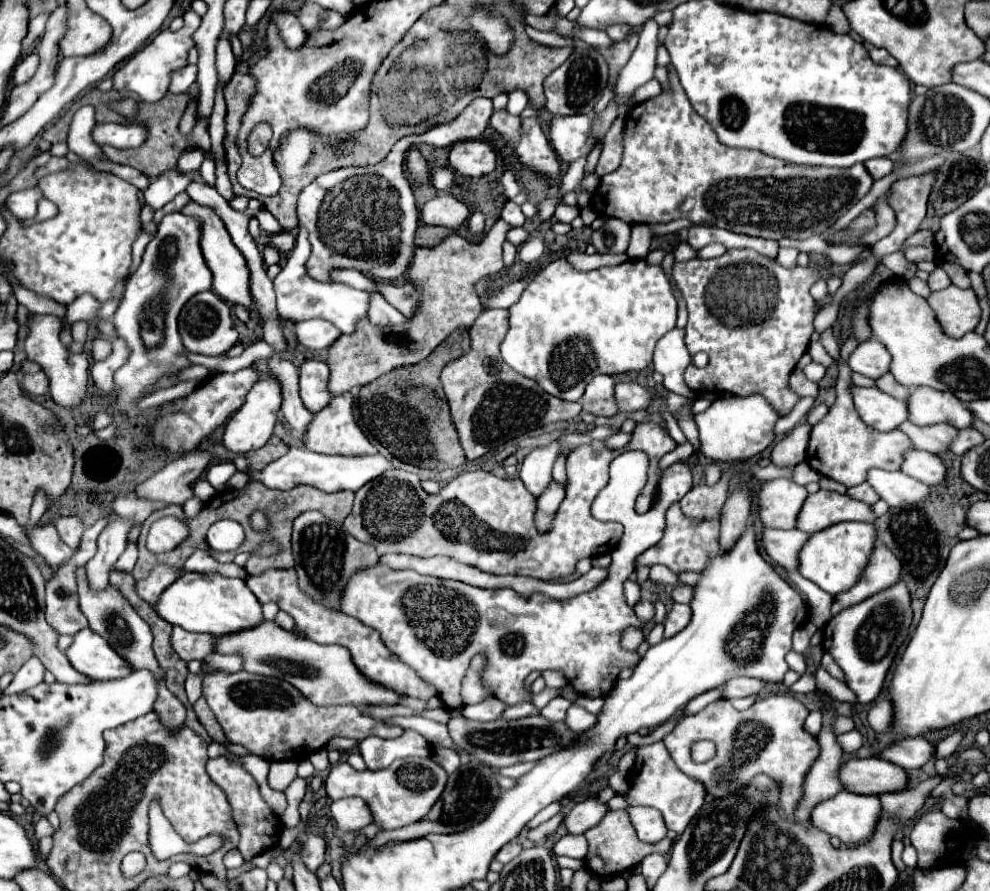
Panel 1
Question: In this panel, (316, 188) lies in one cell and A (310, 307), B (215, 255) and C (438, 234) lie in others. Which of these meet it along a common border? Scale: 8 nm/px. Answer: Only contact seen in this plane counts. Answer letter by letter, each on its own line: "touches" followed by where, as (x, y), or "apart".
A: touches (308, 258)
B: apart
C: touches (415, 233)

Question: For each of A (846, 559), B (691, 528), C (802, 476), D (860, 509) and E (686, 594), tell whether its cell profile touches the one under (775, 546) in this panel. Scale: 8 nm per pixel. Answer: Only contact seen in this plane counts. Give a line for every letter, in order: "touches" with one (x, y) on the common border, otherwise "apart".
A: touches (800, 550)
B: apart
C: apart
D: touches (802, 530)
E: apart

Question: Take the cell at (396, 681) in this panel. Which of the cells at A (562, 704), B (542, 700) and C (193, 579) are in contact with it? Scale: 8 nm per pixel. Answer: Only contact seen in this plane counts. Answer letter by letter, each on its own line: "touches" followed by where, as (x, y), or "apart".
A: apart
B: apart
C: touches (252, 592)

